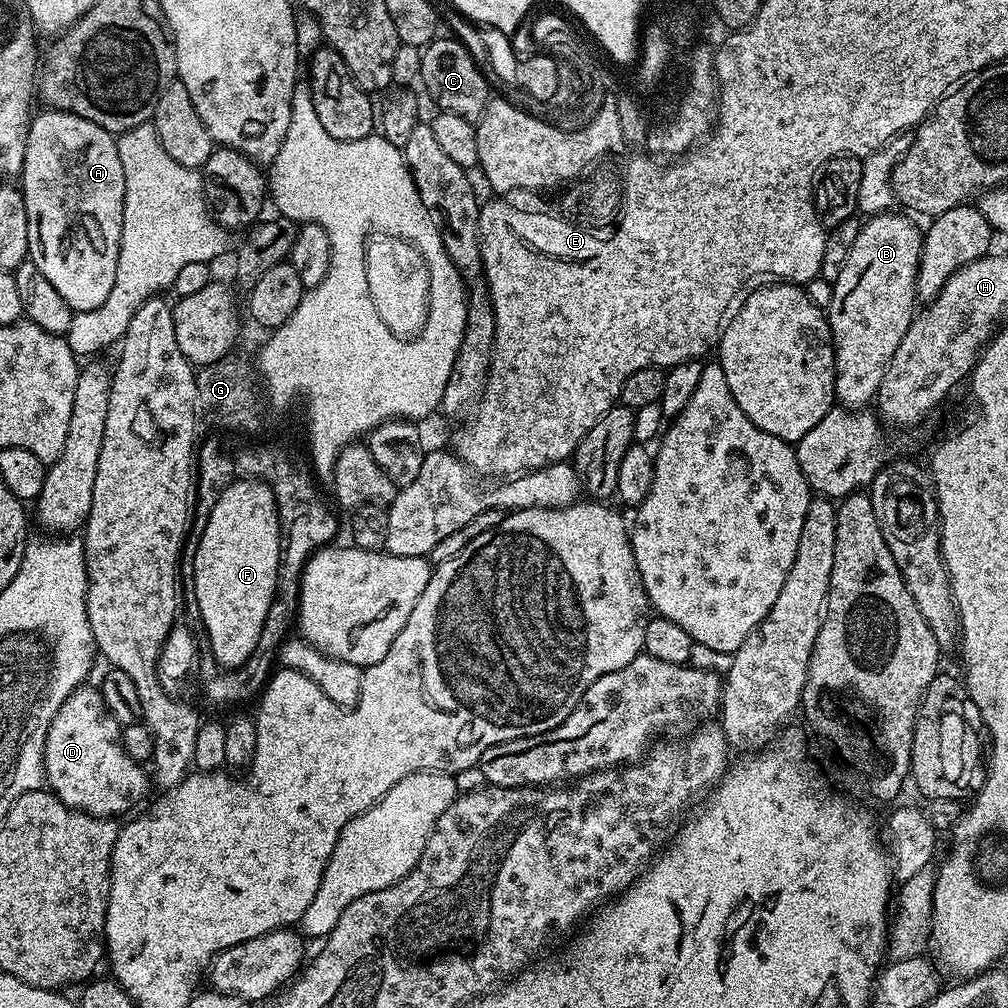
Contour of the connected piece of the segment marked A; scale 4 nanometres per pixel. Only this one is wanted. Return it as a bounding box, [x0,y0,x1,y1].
[22,110,126,313]

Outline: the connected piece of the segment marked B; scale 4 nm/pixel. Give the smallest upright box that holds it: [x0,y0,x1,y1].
[826,212,923,410]

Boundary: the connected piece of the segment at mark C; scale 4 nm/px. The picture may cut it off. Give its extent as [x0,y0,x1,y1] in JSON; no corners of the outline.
[419,38,490,122]

